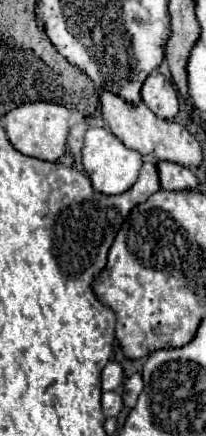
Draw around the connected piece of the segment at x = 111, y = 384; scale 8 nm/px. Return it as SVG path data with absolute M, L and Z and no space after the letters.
M109 362L105 368L103 368L103 374L101 374L101 390L107 392L107 390L115 390L119 388L123 382L123 370L119 364L115 362Z

